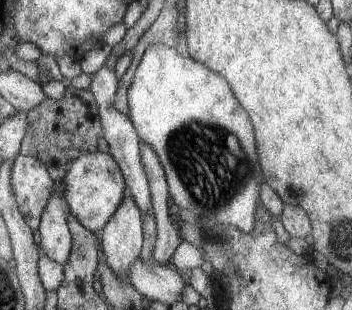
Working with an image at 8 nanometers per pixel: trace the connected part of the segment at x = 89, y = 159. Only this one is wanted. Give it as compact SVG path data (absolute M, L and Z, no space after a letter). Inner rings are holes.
M99 151L80 154L68 164L61 182L62 198L66 210L88 230L100 230L122 202L125 184L116 161L108 153Z

